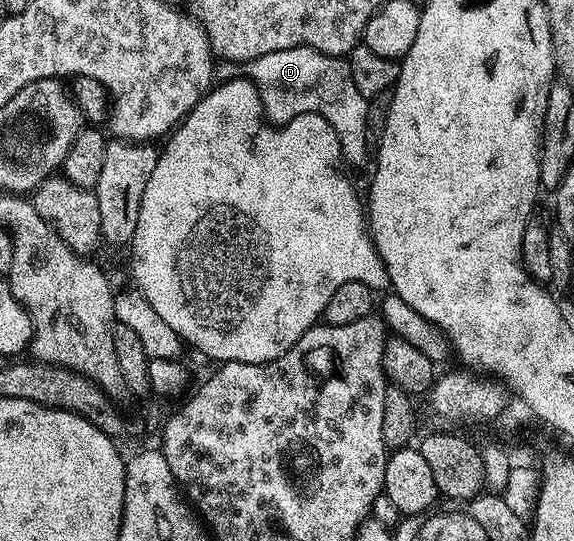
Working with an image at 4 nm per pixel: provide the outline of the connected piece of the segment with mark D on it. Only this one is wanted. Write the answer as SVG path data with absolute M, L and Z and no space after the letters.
M300 47L263 54L263 58L249 61L247 71L247 79L257 88L261 110L268 123L280 126L299 114L319 114L331 122L331 130L335 130L335 138L339 138L344 163L364 162L369 101L355 90L348 59L324 56L314 48Z

